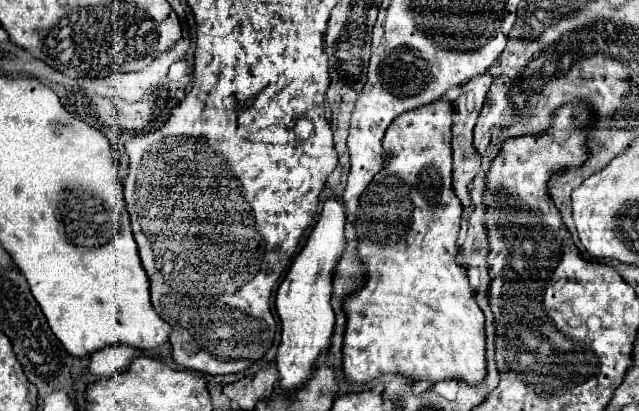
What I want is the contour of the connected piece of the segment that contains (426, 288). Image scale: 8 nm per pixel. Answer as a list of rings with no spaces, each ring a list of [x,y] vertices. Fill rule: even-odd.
[[[436,101],[436,103],[428,103],[416,111],[408,111],[404,115],[400,115],[400,119],[394,119],[392,125],[388,127],[384,139],[382,139],[382,147],[386,149],[386,159],[388,165],[384,165],[384,169],[380,173],[374,175],[374,179],[370,181],[370,185],[366,187],[366,191],[360,197],[360,205],[358,205],[358,215],[354,219],[354,229],[356,229],[356,237],[358,237],[358,257],[366,267],[366,283],[354,291],[352,295],[344,297],[342,301],[342,309],[346,313],[346,331],[344,331],[344,345],[342,345],[342,373],[346,377],[348,383],[352,385],[366,385],[382,375],[400,375],[406,379],[436,379],[436,383],[440,381],[448,381],[448,379],[456,379],[462,381],[470,387],[476,387],[484,381],[486,377],[486,333],[484,333],[484,313],[476,303],[474,297],[474,289],[470,287],[468,281],[468,267],[458,263],[458,255],[460,255],[460,247],[458,247],[458,235],[460,235],[460,223],[462,223],[462,203],[456,197],[454,189],[452,189],[452,149],[450,149],[450,127],[452,127],[452,113],[454,107],[450,101]]]

